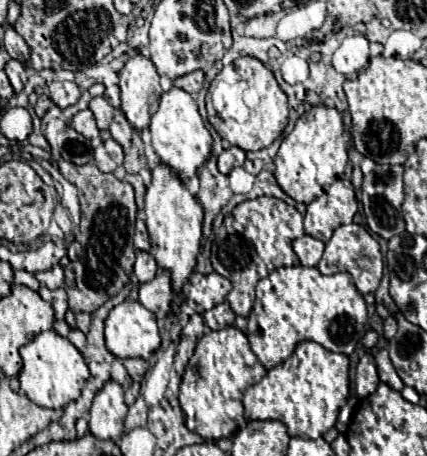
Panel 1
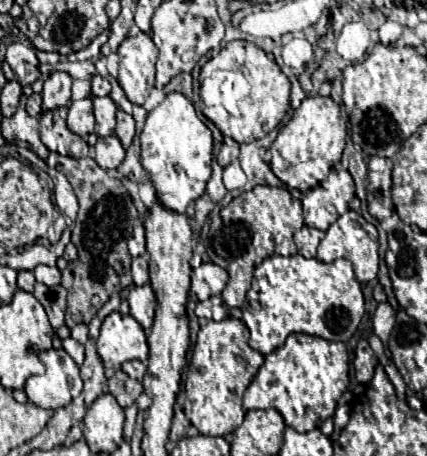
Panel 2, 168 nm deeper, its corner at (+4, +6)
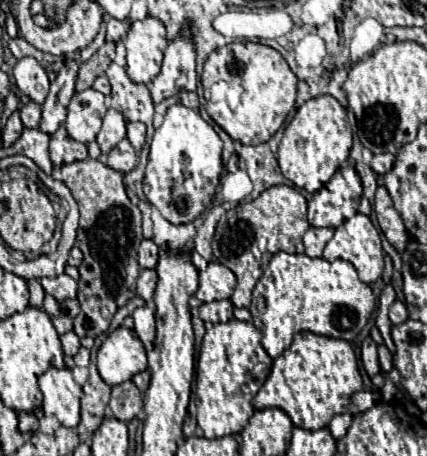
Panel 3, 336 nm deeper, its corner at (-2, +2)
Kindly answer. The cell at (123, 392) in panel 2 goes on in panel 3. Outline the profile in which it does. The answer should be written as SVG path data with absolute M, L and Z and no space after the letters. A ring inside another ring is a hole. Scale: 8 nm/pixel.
M131 380L113 386L111 402L109 402L113 416L123 420L123 422L133 420L141 412L141 408L143 408L141 398L143 398L143 394L139 392L139 388Z

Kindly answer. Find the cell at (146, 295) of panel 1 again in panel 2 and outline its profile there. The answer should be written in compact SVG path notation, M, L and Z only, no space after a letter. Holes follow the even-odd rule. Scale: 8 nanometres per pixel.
M149 284L141 286L141 288L133 288L129 292L129 308L131 308L131 316L145 328L145 332L149 332L151 324L153 324L153 316L155 316L155 306L157 306L157 298L155 292Z

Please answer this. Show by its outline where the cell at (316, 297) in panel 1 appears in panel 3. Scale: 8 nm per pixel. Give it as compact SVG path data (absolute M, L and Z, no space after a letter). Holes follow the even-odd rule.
M277 252L253 290L249 312L253 324L263 334L261 344L265 352L277 358L291 346L299 330L351 342L371 318L376 300L370 286L359 280L357 270L347 260L327 262L323 258L309 258L307 254Z

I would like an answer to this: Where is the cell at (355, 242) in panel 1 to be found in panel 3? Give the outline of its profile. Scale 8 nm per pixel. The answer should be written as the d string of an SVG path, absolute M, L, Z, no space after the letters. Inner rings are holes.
M357 212L353 218L335 228L335 236L327 242L323 258L349 260L365 284L373 284L383 274L381 236L371 220Z

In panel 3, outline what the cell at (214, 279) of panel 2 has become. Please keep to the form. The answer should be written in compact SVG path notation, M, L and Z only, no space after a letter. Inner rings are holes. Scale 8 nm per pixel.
M209 262L209 266L199 274L199 288L195 292L195 298L201 302L225 300L233 294L235 284L235 274L227 266Z

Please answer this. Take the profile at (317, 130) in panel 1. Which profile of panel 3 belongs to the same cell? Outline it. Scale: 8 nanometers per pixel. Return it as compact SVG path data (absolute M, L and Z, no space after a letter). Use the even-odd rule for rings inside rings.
M319 96L307 100L287 124L276 156L283 176L297 188L307 192L321 190L331 180L339 164L347 160L353 144L353 132L347 125L348 113L333 96Z

